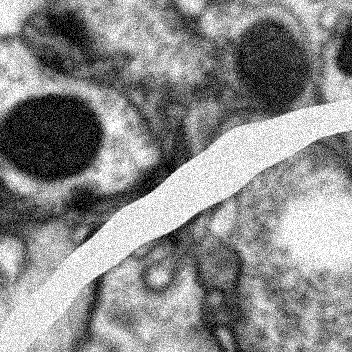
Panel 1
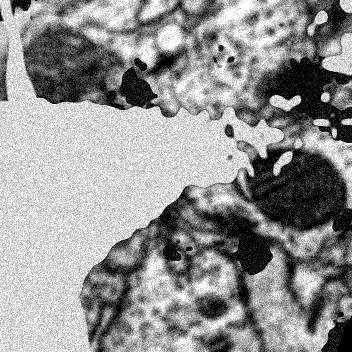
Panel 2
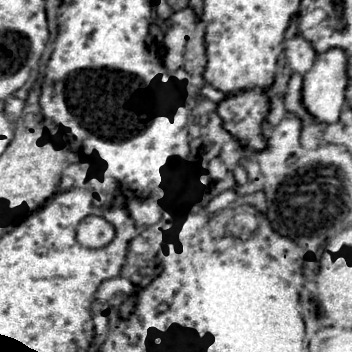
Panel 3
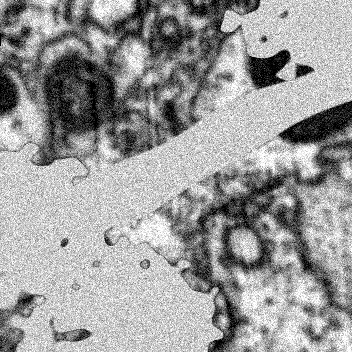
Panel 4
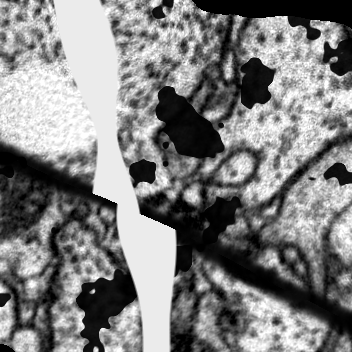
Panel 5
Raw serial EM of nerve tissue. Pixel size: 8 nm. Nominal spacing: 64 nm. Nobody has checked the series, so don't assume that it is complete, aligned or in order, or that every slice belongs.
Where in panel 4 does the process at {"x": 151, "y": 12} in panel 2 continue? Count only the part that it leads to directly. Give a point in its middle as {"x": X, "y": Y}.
{"x": 115, "y": 0}

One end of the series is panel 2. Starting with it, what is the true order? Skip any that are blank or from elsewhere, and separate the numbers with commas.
2, 1, 5, 3, 4

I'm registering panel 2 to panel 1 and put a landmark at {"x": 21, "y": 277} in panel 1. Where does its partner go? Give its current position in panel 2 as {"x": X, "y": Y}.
{"x": 296, "y": 300}

